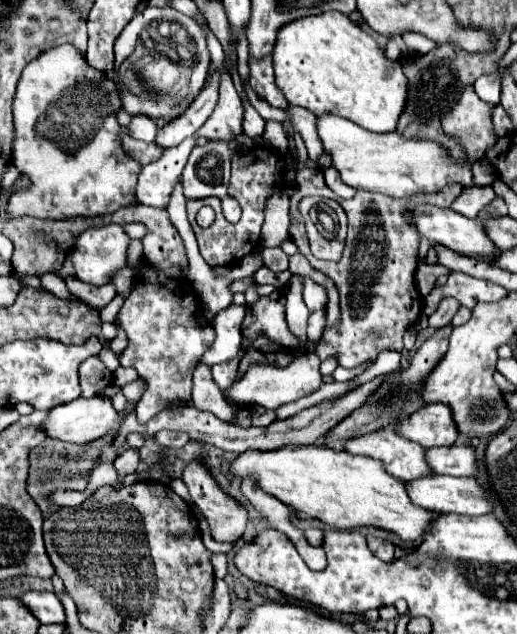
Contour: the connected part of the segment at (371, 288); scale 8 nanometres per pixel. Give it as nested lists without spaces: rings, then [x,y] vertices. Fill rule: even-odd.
[[[450,183],[446,189],[438,193],[430,193],[428,197],[406,197],[406,199],[396,199],[388,197],[384,193],[376,191],[356,191],[352,199],[342,199],[340,205],[344,207],[348,215],[348,237],[344,245],[344,253],[338,263],[326,263],[320,261],[312,255],[310,249],[306,249],[306,233],[304,233],[304,223],[300,213],[292,213],[290,219],[290,237],[296,243],[298,251],[308,257],[310,265],[326,275],[330,275],[338,287],[340,293],[340,309],[342,309],[342,323],[338,327],[326,329],[322,339],[318,341],[318,357],[334,357],[338,365],[342,367],[356,367],[368,359],[374,359],[380,351],[392,349],[392,351],[402,351],[402,335],[404,331],[416,323],[416,319],[422,313],[422,295],[418,295],[418,289],[414,285],[414,271],[418,267],[418,245],[420,239],[414,237],[414,225],[410,223],[410,207],[412,203],[430,203],[438,207],[450,207],[450,203],[462,193],[464,185],[462,183]]]

